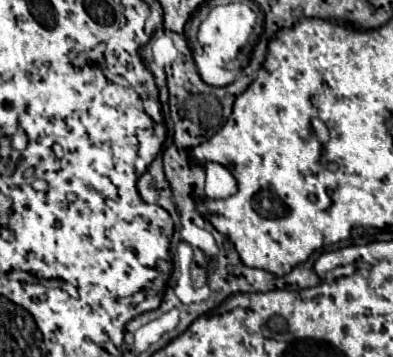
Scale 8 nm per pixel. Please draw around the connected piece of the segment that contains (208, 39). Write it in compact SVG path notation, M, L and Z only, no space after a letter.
M226 4L226 6L212 8L212 12L200 24L200 30L198 30L198 44L202 48L202 54L194 54L198 72L200 72L204 82L208 82L212 86L226 86L226 84L236 80L236 74L224 70L222 66L228 60L236 58L238 52L246 46L252 30L254 30L254 24L256 24L256 14L252 12L250 6L244 6L244 4Z

